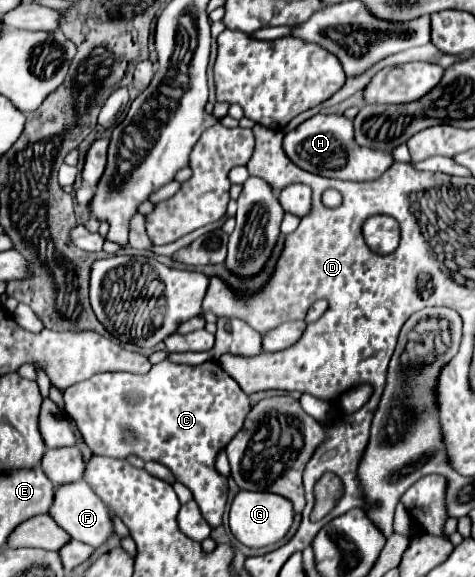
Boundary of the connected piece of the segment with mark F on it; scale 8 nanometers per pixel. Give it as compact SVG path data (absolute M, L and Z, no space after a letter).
M81 479L77 483L67 483L67 485L57 487L49 515L53 517L53 521L59 527L63 527L69 533L71 539L87 543L91 547L99 547L113 533L109 507L93 493L93 489L85 483L85 479Z

